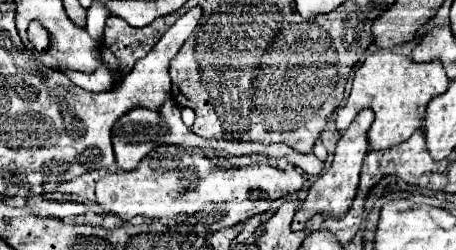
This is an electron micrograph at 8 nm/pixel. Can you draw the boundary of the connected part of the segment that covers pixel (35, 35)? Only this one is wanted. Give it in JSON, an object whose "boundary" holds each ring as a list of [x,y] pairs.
{"boundary":[[[31,22],[27,32],[29,32],[29,40],[35,46],[35,50],[39,54],[47,52],[47,46],[51,44],[51,36],[47,34],[47,30],[43,30],[43,26],[39,26],[39,22]]]}

